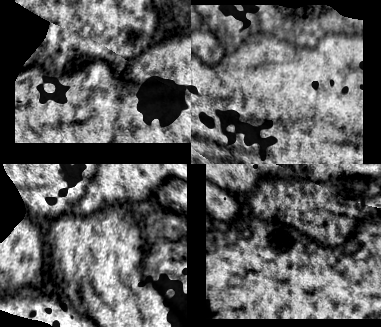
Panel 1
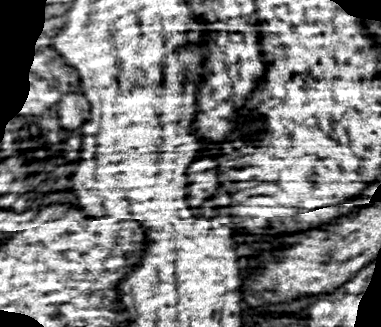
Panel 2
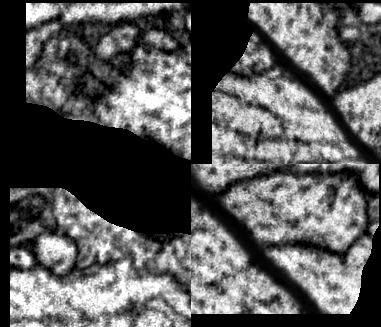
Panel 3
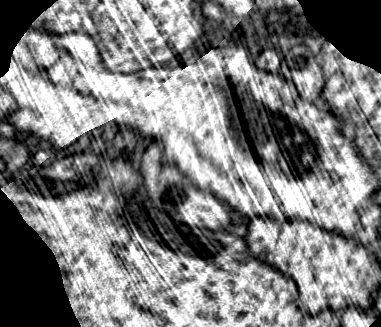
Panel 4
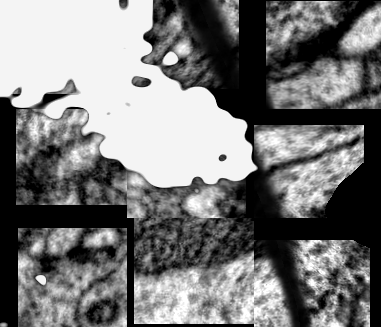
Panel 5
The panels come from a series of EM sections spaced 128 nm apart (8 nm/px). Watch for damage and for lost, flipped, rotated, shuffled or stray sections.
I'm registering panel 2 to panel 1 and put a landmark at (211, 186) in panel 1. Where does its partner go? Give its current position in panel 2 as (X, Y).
(186, 186)

